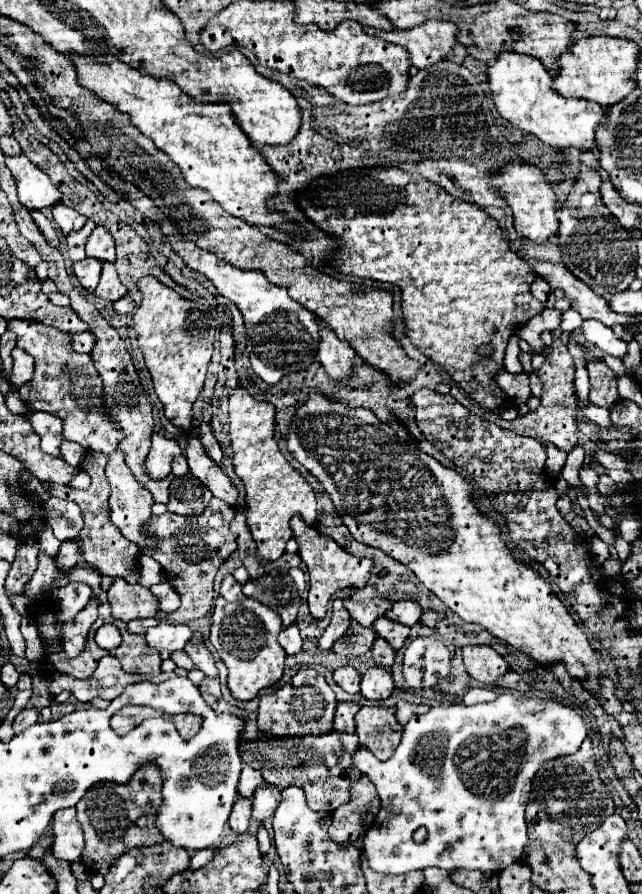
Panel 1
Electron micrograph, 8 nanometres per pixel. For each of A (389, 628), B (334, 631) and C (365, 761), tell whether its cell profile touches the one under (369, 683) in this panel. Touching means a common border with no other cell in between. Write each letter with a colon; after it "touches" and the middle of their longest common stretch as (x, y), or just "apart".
A: apart
B: apart
C: apart

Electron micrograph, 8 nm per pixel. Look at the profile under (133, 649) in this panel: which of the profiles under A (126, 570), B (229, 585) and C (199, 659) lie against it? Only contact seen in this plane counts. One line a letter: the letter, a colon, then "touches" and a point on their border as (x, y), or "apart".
A: apart
B: apart
C: apart

